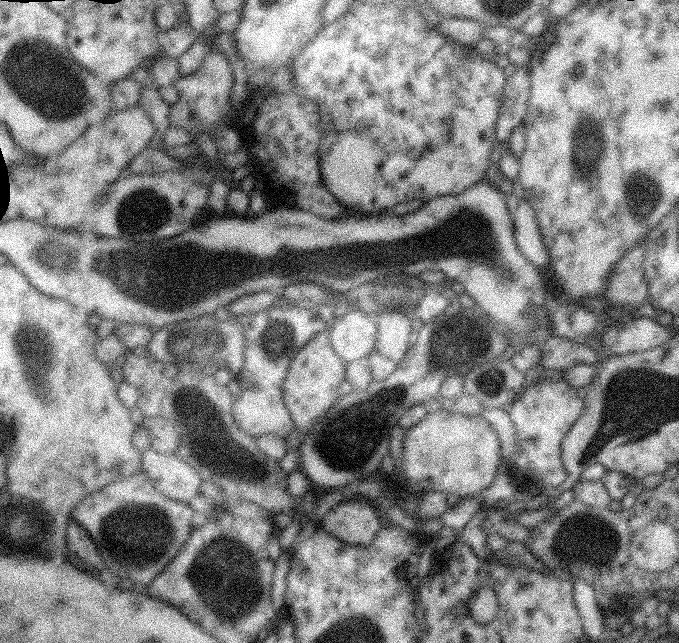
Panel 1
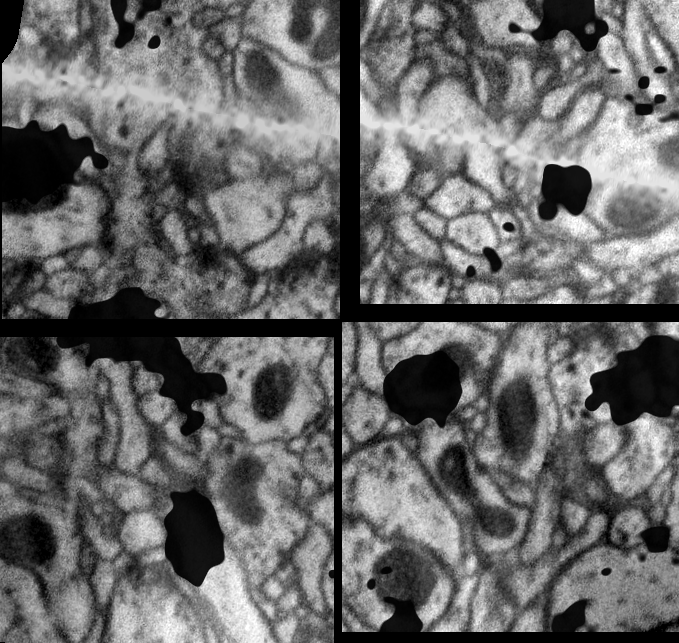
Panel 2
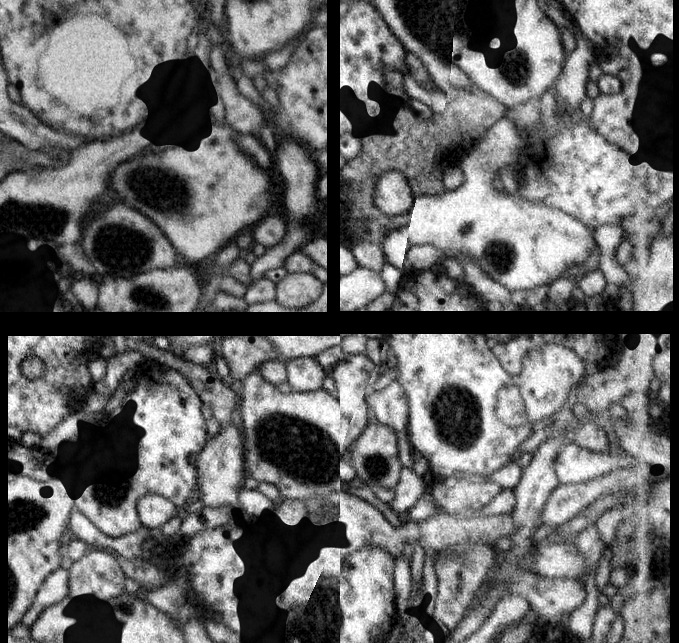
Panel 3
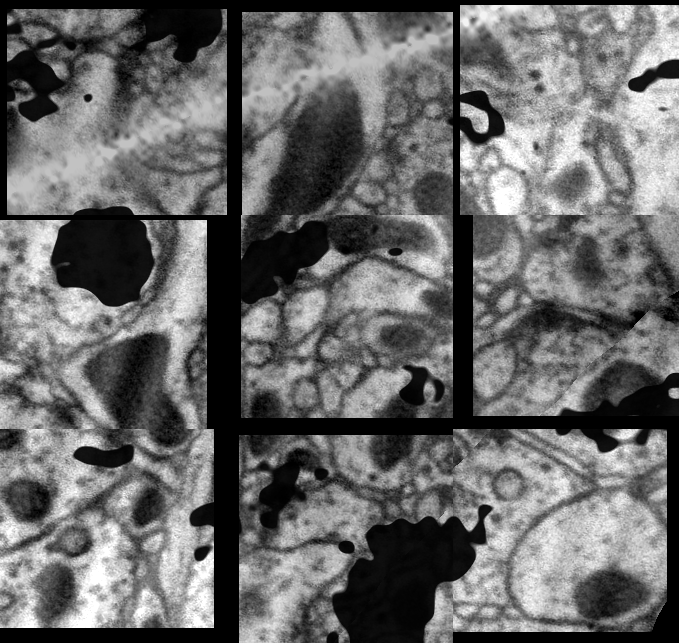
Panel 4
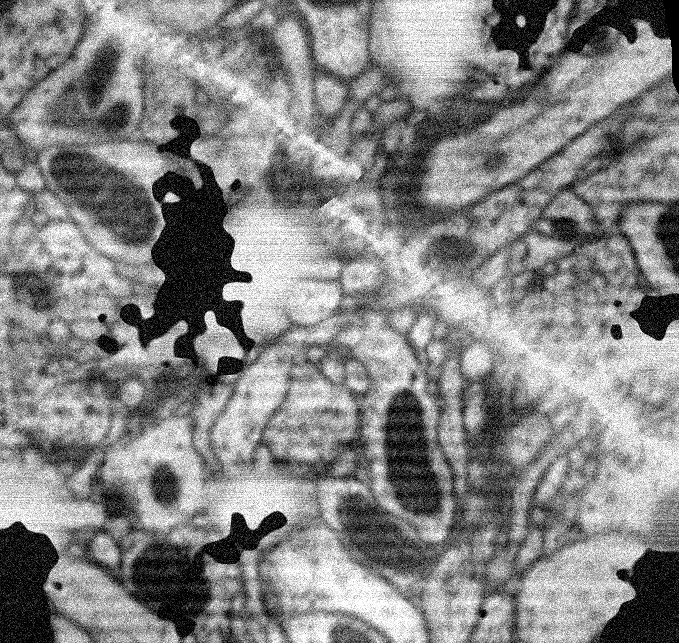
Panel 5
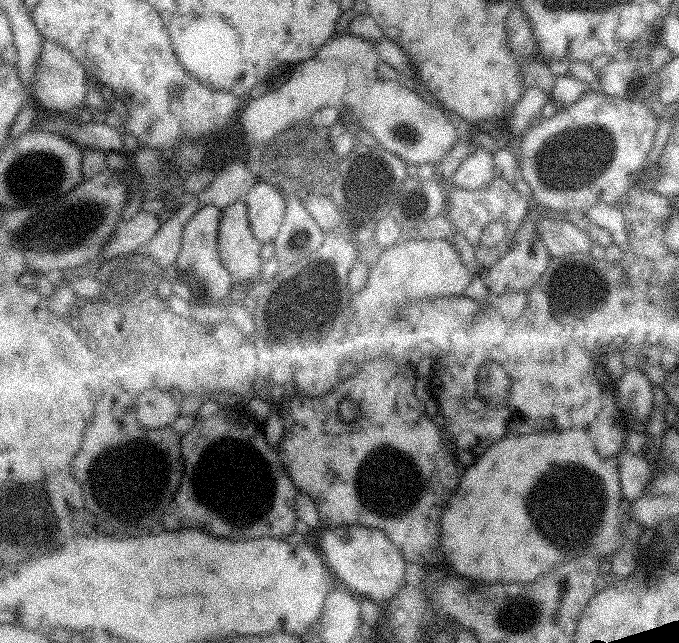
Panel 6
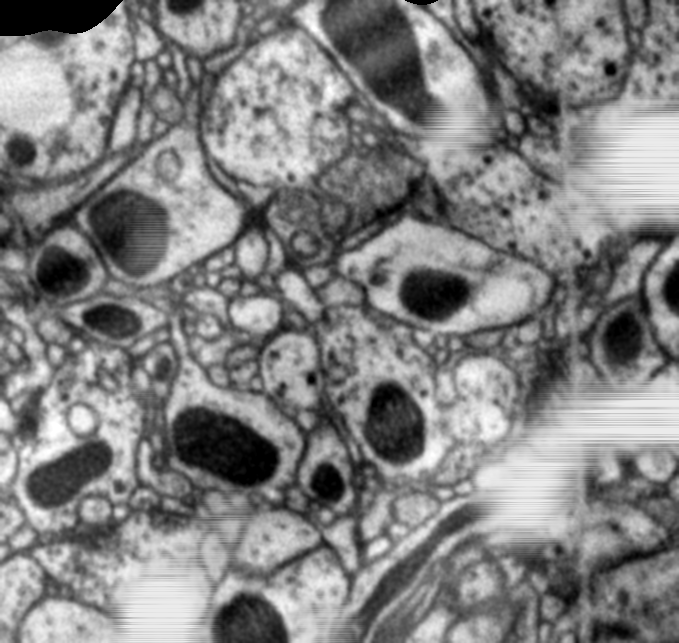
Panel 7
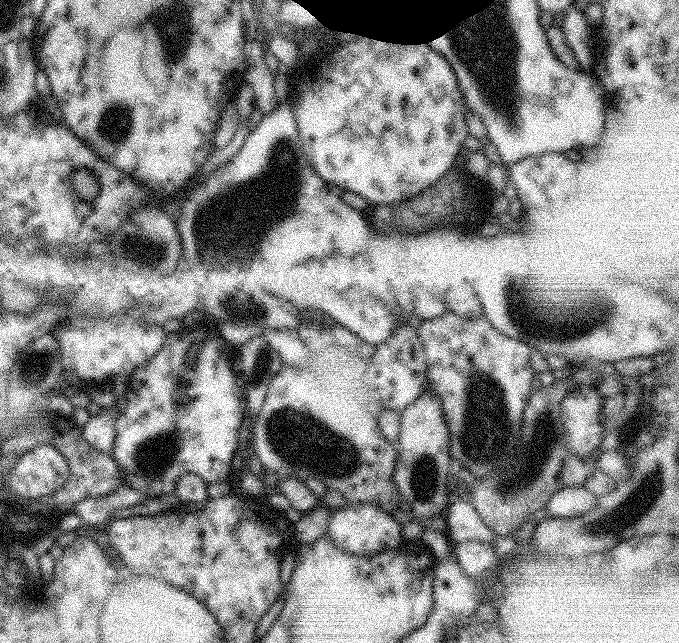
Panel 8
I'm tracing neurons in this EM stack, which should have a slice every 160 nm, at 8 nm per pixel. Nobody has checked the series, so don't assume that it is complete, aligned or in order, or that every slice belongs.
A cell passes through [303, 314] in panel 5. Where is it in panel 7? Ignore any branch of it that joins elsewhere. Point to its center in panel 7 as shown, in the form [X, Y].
[261, 315]

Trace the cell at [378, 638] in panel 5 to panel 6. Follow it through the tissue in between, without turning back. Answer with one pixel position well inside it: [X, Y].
[367, 453]

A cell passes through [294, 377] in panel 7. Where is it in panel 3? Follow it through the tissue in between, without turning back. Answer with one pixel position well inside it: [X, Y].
[349, 384]

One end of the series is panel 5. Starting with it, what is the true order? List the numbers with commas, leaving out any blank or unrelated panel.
5, 2, 3, 7, 8, 4, 1, 6

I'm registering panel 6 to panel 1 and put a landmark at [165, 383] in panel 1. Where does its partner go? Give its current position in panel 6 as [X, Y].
[120, 328]

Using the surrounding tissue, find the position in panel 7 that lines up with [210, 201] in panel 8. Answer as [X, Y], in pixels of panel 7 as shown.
[118, 213]

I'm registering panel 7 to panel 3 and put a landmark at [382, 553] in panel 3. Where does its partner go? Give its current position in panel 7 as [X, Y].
[323, 582]

